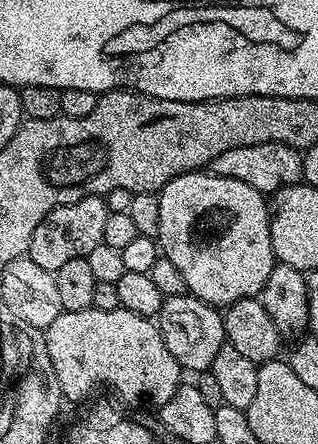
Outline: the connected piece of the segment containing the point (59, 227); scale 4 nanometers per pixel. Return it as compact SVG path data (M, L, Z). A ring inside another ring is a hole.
M91 194L82 200L74 200L74 204L62 204L54 208L34 228L34 236L30 240L30 248L26 255L38 268L46 268L55 272L62 268L69 260L87 258L88 254L103 243L106 232L106 220L108 219L108 203L103 197Z

